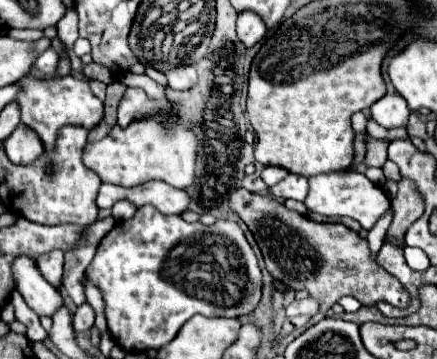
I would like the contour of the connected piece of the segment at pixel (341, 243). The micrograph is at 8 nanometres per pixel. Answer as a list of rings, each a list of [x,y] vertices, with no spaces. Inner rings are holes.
[[[242,187],[230,193],[228,203],[252,231],[270,275],[290,289],[306,289],[310,297],[320,301],[320,315],[326,315],[344,295],[356,297],[362,305],[376,305],[378,301],[388,301],[396,307],[408,305],[406,289],[370,257],[368,241],[342,223],[314,223],[286,209],[276,199],[250,193]]]

